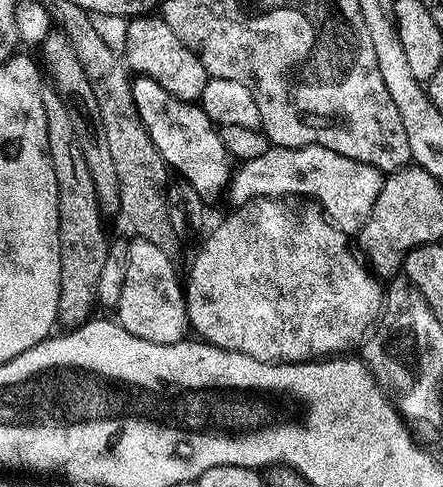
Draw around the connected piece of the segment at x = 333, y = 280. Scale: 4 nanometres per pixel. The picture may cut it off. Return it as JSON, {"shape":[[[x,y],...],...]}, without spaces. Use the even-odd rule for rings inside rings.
{"shape":[[[253,199],[241,204],[237,213],[232,213],[208,238],[204,246],[196,253],[192,261],[192,270],[186,277],[186,300],[188,302],[188,323],[193,330],[197,329],[199,336],[210,345],[217,345],[242,355],[250,355],[259,361],[275,361],[277,363],[295,363],[297,361],[314,361],[331,359],[337,355],[347,354],[352,348],[359,346],[369,336],[370,330],[379,322],[380,314],[386,300],[386,289],[381,278],[363,260],[352,254],[348,246],[349,234],[343,233],[337,225],[319,208],[304,209],[299,213],[288,205],[283,205],[280,199]]]}

